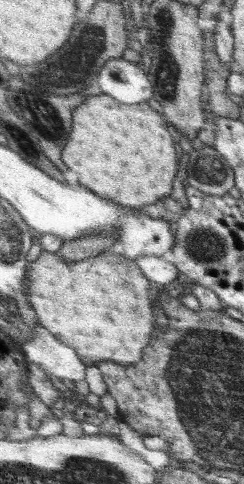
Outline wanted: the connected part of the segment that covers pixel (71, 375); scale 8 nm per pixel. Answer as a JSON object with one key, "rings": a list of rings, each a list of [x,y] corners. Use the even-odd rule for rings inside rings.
{"rings":[[[36,323],[33,333],[33,340],[22,345],[27,363],[36,363],[45,373],[61,380],[75,382],[85,378],[86,365],[74,349],[61,343],[40,323]]]}

